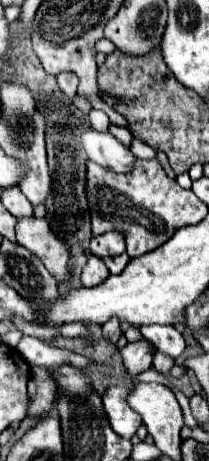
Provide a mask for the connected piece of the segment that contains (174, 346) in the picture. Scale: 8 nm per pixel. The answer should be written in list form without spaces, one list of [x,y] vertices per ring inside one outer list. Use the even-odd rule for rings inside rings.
[[[142,326],[140,332],[144,334],[146,340],[156,344],[156,350],[162,354],[168,354],[172,358],[178,358],[184,352],[184,338],[174,326]]]

